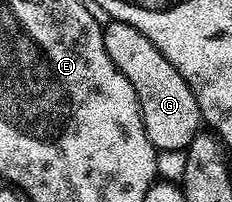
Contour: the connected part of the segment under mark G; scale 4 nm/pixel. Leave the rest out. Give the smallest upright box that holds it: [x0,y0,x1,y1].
[103,20,202,151]

